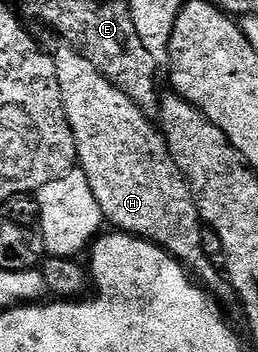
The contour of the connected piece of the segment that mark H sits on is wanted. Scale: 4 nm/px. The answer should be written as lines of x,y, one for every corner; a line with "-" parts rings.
77,46
62,47
53,52
56,75
62,89
62,99
66,102
66,115
74,129
78,145
78,163
80,170
86,174
100,201
105,222
111,228
129,231
132,235
140,235
160,243
167,251
178,256
188,264
189,270
203,284
211,285
218,279
218,271
210,264
206,251
202,248
202,231
204,224
198,211
198,200
190,188
186,172
178,166
166,136
162,134
159,124
149,119
147,112
127,91
95,65

